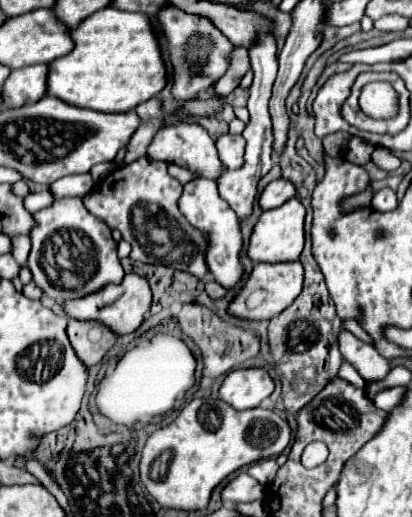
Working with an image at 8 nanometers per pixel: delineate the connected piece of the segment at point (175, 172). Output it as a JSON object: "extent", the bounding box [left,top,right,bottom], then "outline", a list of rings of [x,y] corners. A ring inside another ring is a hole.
{"extent":[168,164,200,184],"outline":[[[170,164],[170,166],[168,166],[168,172],[170,172],[174,178],[178,178],[180,184],[188,184],[190,180],[200,178],[200,174],[194,174],[194,172],[190,172],[188,168],[178,168],[176,164]]]}

